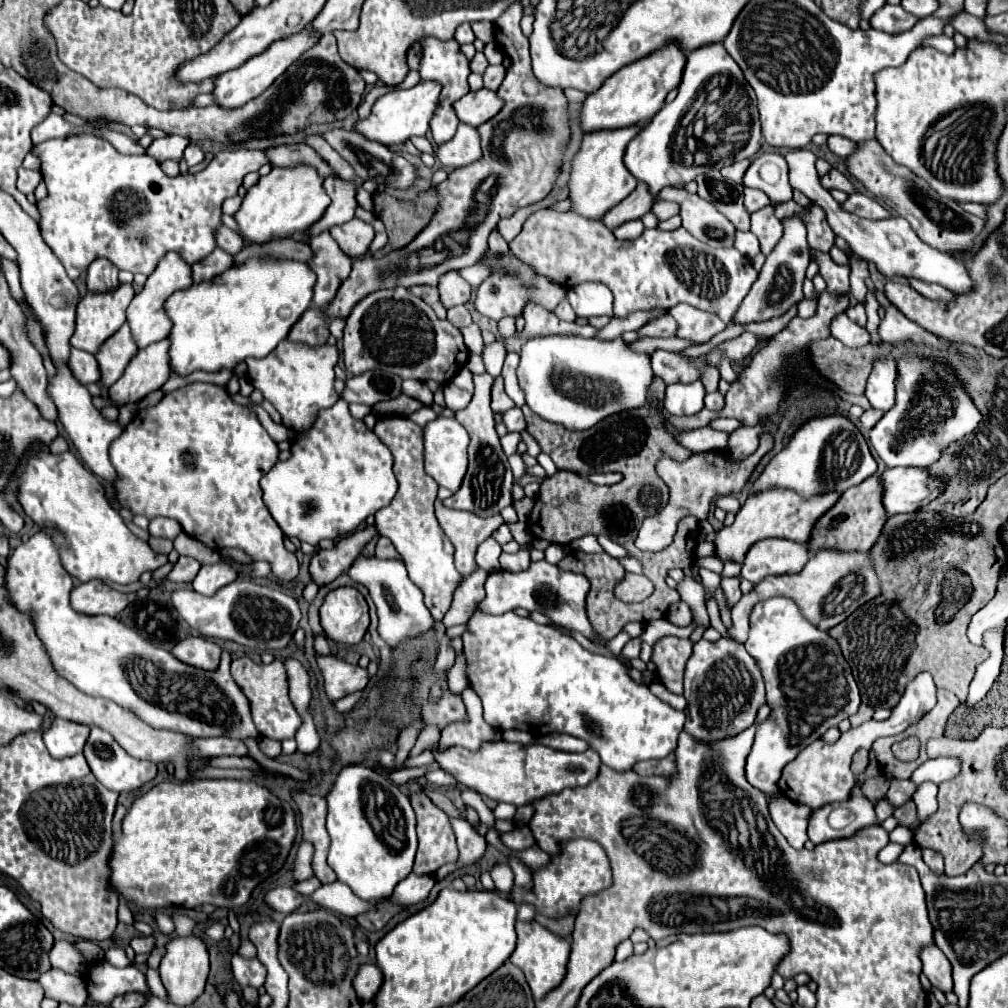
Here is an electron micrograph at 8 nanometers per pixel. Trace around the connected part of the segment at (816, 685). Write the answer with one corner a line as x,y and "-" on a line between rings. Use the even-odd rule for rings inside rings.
771,597
753,607
747,653
761,669
767,705
771,707
767,721
757,723
755,743
745,767
747,781
765,795
773,795
779,791
777,779
783,767
807,745
821,739
829,727
837,727
843,719
855,715
861,695
839,643
827,631
813,627
789,597

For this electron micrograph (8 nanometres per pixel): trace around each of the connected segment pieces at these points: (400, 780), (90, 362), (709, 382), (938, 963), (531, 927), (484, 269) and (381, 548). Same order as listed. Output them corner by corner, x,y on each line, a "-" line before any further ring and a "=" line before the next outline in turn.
437,762
418,768
399,768
389,774
390,780
396,785
402,785
408,780
424,776
427,772
439,769
=
71,349
69,365
71,365
75,377
77,377
83,385
99,383
101,373
99,373
95,355
91,355
91,353
87,353
87,351
81,351
81,349
=
697,357
691,358
691,362
694,365
697,365
697,367
699,367
702,371
700,380
704,385
706,393
711,393
716,391
718,389
718,383
720,380
719,371
715,368
705,367
704,365
701,365
699,360
700,359
=
927,945
919,953
921,963
923,963
923,973
931,981
931,985
939,987
943,993
953,989
953,979
951,979
951,963
949,959
939,951
937,945
=
517,921
515,929
517,929
517,949
513,951
509,961
513,965
517,965
525,973
527,983
529,983
529,987
533,991
533,997
538,1001
549,991
559,987
559,983
565,979
571,947
569,947
569,943
565,939
553,935
549,929
541,927
537,921
533,921
533,923
=
479,263
477,265
467,267
467,269
463,269
463,271
461,271
461,275
471,283
473,290
476,290
480,284
490,276
492,271
492,267
=
379,537
377,547
375,547
375,557
393,557
393,559
401,559
401,555
397,553
397,549
393,547
393,543
387,537

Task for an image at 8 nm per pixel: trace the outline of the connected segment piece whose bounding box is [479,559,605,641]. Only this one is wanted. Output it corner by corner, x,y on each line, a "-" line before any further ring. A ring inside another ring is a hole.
543,559
537,563
531,563
531,567
521,573
511,573
511,571
491,573
487,577
485,591
487,591
487,597
483,599
483,603
479,603
479,609
483,609
485,613
499,615
515,607
523,607
527,611
539,611
547,615
553,623
579,631
591,641
605,641
601,635
597,635
597,631
593,631
593,627
589,627
589,619
585,611
585,595
589,593
589,579
585,579
585,575
563,571
557,565
547,563

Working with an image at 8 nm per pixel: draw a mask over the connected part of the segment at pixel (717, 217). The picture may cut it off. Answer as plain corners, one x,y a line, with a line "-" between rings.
665,187
659,197
681,205
683,227
695,239
713,247
733,247
735,227
713,207
713,203
701,199
699,195
687,193
683,187

